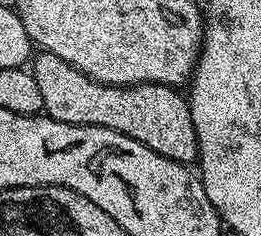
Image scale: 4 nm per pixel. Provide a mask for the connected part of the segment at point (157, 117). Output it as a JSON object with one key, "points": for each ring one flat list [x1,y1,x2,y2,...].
{"points":[[43,51,35,54,30,72,42,93,43,112,49,117,71,125,97,125,130,135,138,143,191,166,200,156,198,135,190,115,187,96,170,85,104,85,87,77,78,67,58,59,58,55]]}

